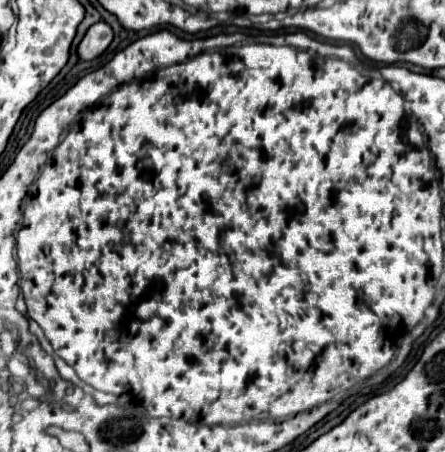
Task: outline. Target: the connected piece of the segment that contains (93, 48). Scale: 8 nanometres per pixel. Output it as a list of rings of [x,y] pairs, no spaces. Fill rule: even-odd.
[[[96,22],[94,26],[88,28],[86,36],[82,38],[80,46],[78,46],[78,54],[82,60],[92,60],[96,56],[100,56],[108,44],[112,42],[112,28],[106,22]]]

